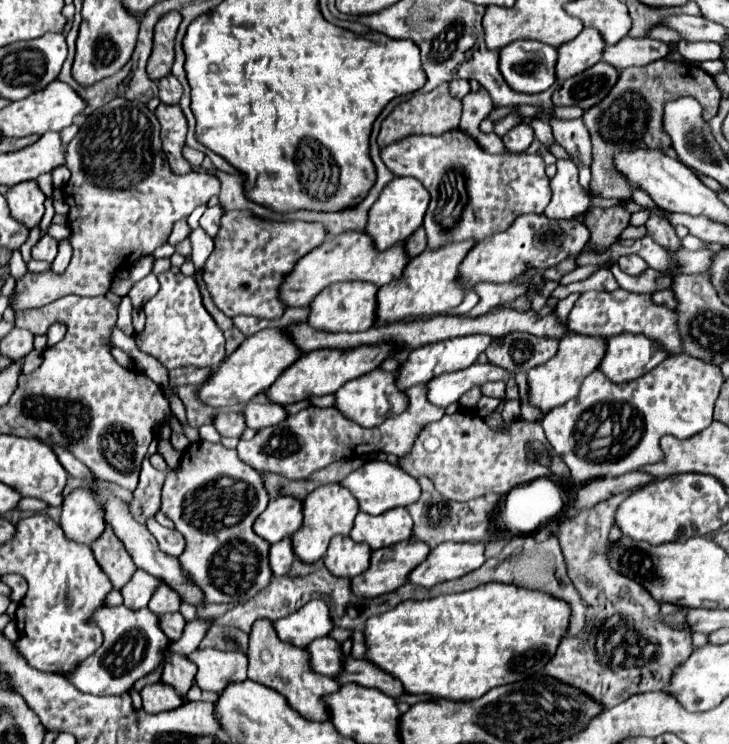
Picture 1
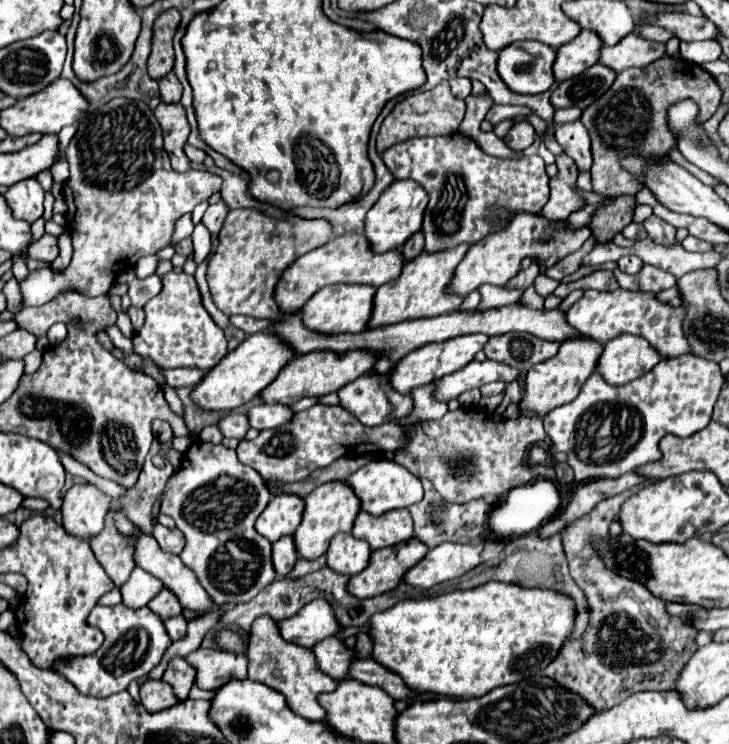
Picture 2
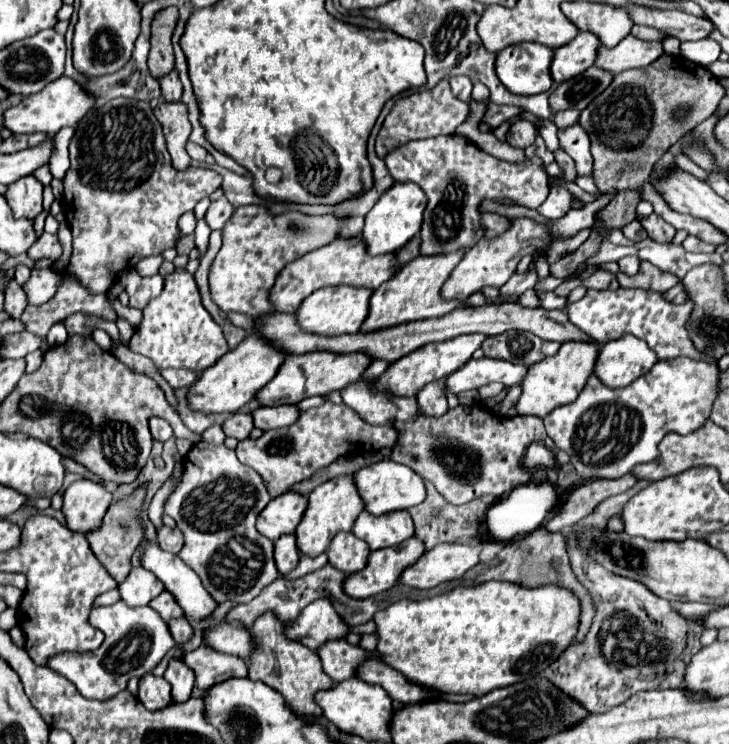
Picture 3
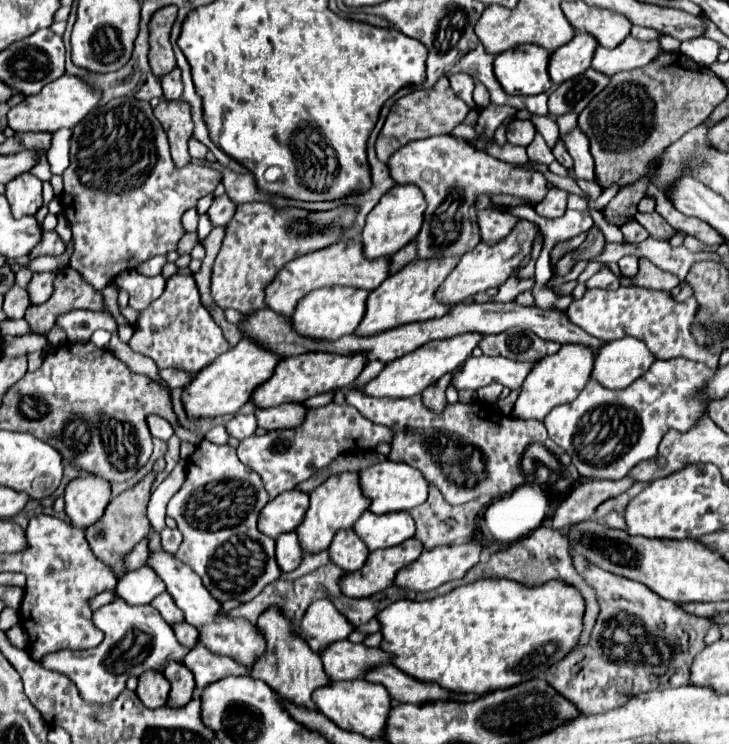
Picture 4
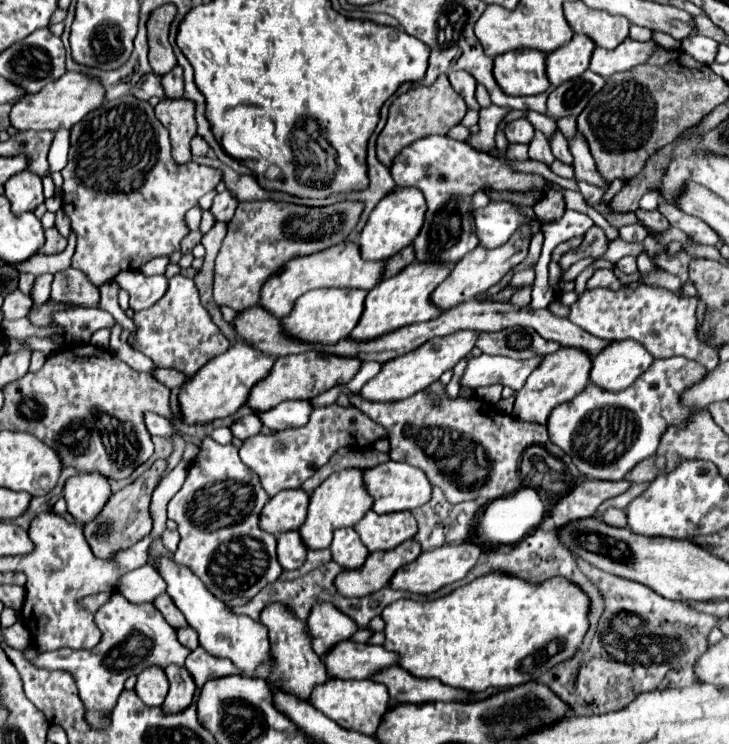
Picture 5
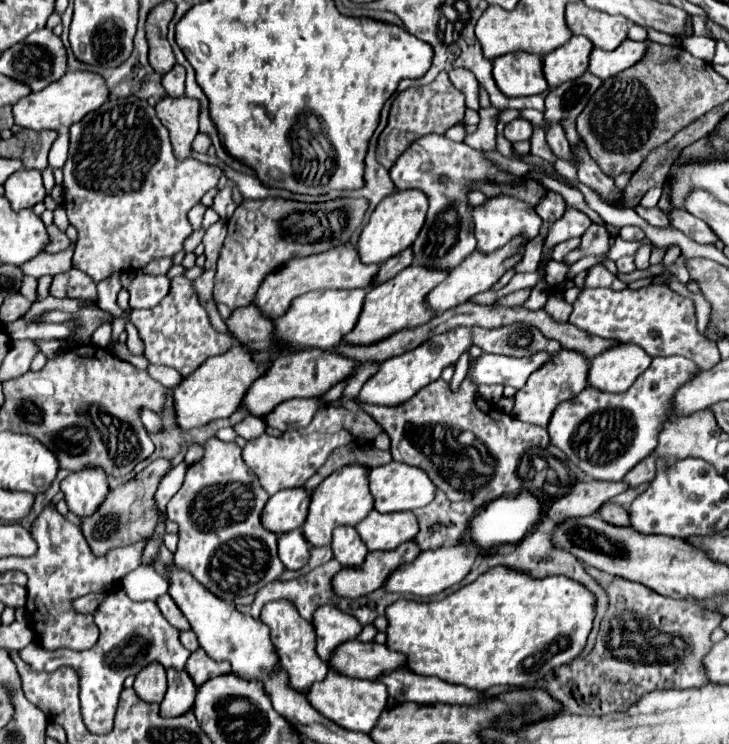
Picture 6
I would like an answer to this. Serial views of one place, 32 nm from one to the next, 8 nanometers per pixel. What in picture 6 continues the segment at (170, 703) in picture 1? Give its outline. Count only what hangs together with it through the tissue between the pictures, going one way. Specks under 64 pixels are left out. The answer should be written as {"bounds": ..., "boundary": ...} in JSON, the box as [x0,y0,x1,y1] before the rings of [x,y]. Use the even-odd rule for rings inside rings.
{"bounds":[134,664,166,704],"boundary":[[[150,664],[136,674],[134,690],[148,704],[160,704],[166,694],[166,670],[160,664]]]}

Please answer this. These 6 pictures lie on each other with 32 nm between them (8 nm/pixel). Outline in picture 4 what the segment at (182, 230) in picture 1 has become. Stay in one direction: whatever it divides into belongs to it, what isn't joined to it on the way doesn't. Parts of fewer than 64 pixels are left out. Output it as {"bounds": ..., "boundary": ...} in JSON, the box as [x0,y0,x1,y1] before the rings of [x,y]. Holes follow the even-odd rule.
{"bounds":[182,208,198,232],"boundary":[[[192,208],[192,210],[188,210],[188,212],[182,216],[182,228],[184,228],[184,232],[194,232],[196,226],[198,226],[198,214],[196,214],[196,210]]]}

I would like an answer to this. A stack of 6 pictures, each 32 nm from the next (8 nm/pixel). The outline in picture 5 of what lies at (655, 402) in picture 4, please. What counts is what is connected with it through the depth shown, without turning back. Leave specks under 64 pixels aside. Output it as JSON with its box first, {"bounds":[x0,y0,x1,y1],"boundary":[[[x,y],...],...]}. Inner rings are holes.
{"bounds":[546,358,708,480],"boundary":[[[668,358],[668,360],[654,360],[652,366],[636,378],[636,382],[620,392],[608,392],[590,382],[572,402],[556,406],[548,420],[546,428],[550,434],[550,440],[560,446],[574,462],[574,466],[588,478],[596,480],[622,480],[638,462],[650,458],[656,454],[660,436],[670,428],[684,428],[692,416],[698,412],[698,408],[690,408],[682,404],[682,394],[698,384],[708,370],[702,364],[696,364],[694,360],[684,360],[684,358]]]}

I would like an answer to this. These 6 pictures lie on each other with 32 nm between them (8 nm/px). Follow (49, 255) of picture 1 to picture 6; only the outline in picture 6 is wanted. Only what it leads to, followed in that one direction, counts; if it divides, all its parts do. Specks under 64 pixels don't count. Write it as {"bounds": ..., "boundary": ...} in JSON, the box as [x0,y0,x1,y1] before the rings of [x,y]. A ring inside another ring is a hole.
{"bounds":[44,224,70,254],"boundary":[[[56,224],[48,226],[48,236],[50,236],[50,240],[48,240],[48,244],[46,244],[44,252],[54,254],[54,252],[62,252],[62,250],[66,250],[66,248],[70,246],[68,236],[66,236],[66,234],[62,234],[62,232],[56,228]]]}

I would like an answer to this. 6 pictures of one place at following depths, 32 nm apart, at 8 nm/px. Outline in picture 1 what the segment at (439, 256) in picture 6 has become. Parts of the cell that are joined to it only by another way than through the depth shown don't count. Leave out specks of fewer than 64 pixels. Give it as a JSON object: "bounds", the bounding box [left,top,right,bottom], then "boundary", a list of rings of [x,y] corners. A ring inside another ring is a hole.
{"bounds":[380,128,552,248],"boundary":[[[460,128],[440,136],[412,134],[388,144],[380,154],[394,176],[412,176],[430,192],[432,200],[424,218],[428,248],[440,248],[452,240],[484,240],[486,236],[504,232],[520,214],[542,214],[552,196],[540,156],[492,156]]]}

